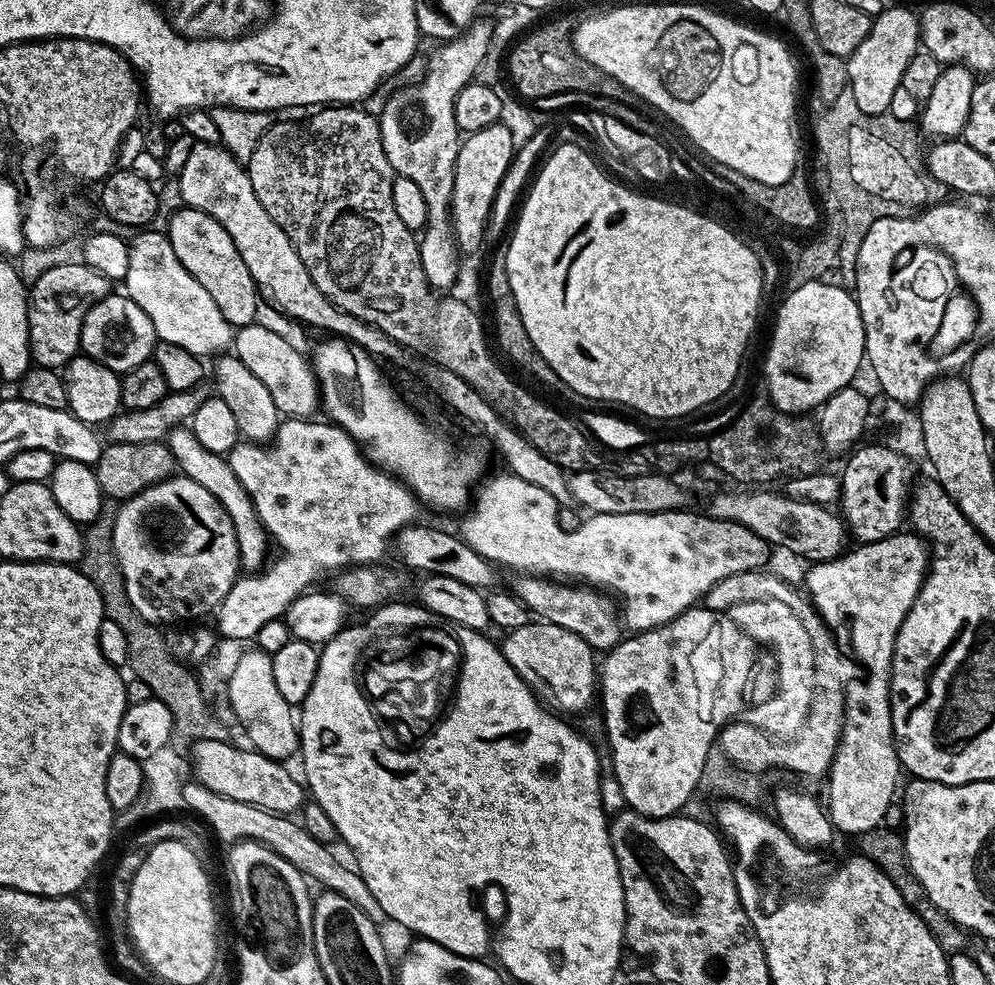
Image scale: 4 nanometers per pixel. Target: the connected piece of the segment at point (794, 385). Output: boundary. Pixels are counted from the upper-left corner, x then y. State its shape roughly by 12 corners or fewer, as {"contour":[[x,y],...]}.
{"contour":[[812,280],[776,316],[764,376],[808,414],[865,363],[856,297]]}

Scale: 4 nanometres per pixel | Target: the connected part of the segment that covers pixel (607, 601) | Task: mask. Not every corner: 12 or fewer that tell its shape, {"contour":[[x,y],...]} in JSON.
{"contour":[[520,574],[514,594],[533,617],[607,650],[622,639],[611,595]]}

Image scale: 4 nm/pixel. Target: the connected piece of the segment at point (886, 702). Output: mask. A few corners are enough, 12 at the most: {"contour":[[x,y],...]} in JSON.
{"contour":[[908,530],[813,563],[803,587],[862,673],[826,773],[837,833],[901,783],[892,651],[930,563]]}

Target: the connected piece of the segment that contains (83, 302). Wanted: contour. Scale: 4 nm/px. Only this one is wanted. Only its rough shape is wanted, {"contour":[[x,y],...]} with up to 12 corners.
{"contour":[[56,264],[28,298],[30,354],[62,370],[110,294],[89,264]]}

